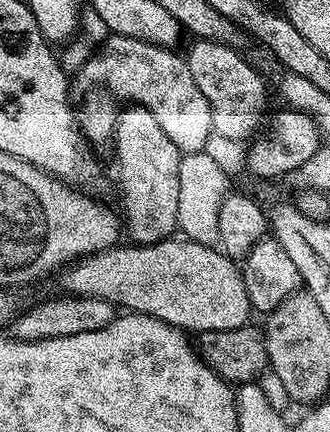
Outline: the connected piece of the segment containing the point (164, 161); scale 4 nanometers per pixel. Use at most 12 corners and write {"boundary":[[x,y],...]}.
{"boundary":[[153,112],[115,121],[125,234],[176,233],[182,157]]}

